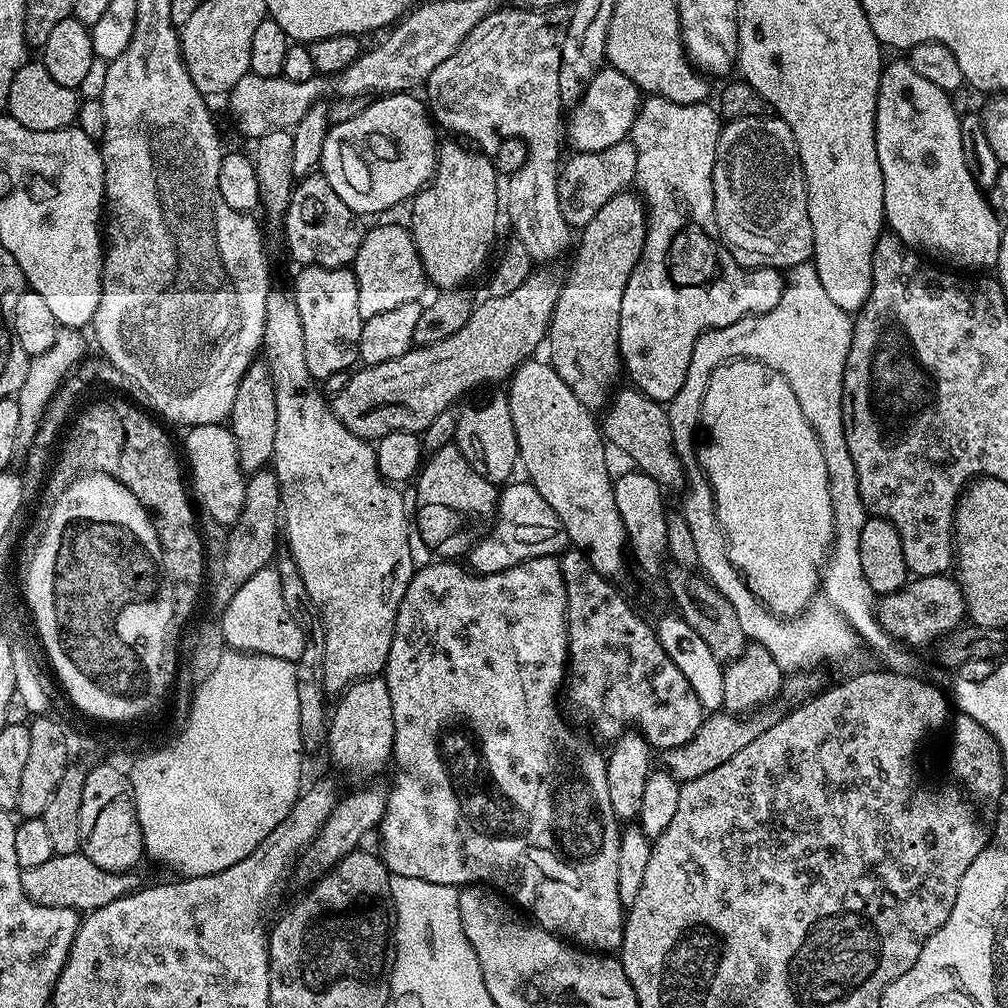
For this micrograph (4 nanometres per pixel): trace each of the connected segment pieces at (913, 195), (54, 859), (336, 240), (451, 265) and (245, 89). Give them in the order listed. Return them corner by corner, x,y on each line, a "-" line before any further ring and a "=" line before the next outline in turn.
907,59
885,63
884,73
880,75
876,107
876,149
884,179
884,218
891,235
917,253
932,255
933,261
943,262
956,270
992,270
998,258
1002,225
996,217
997,209
974,182
972,171
968,168
966,154
962,150
961,113
956,112
952,99
949,93
934,86
934,82
922,78
918,70
910,67
=
80,852
57,856
53,854
42,866
30,866
20,873
22,890
31,900
47,908
72,908
77,914
87,914
102,906
110,906
118,898
133,891
131,871
111,872
99,868
=
313,174
295,181
282,220
288,252
300,266
347,268
360,255
360,247
366,239
366,228
361,223
361,217
342,202
323,174
=
441,143
432,179
410,200
412,241
420,255
425,277
431,283
433,280
440,290
459,289
459,284
466,283
487,262
488,251
496,240
496,219
502,216
502,192
496,189
498,173
495,163
480,153
483,151
468,148
=
249,74
238,78
227,100
241,130
249,138
255,138
275,128
295,128
308,110
325,99
328,84
329,81
319,74
311,76
306,82
290,82
283,75
262,78

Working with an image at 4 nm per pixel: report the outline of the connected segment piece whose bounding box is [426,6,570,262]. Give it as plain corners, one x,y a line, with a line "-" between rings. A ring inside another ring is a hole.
519,6
513,7
513,9
513,12
497,10
493,12
491,16
486,17
481,24
474,26
474,30
470,30
468,37
466,37
453,52
445,55
444,59
435,65
433,73
430,74
426,83
426,90
428,90
426,105
431,119
435,121
440,128
442,126
448,132
457,132
460,136
469,136
469,138
473,140
473,142
471,141
473,145
484,146
480,144
488,143
491,145
493,142
499,141
505,136
516,136
519,140
523,140
525,146
528,147
528,161
526,162
526,166
522,166
520,172
514,173
507,181
506,220
508,216
509,222
512,223
513,230
516,231
515,239
524,247
526,254
530,254
530,258
534,262
552,262
548,260
554,259
555,256
562,255
563,252
568,252
570,248
570,245
564,240
564,231
570,226
562,214
562,206
558,198
558,181
562,171
562,159
560,160
560,134
562,138
562,120
560,124
560,113
562,113
560,104
560,64
563,61
562,32
560,28
559,30
556,29
555,26
547,20
546,17
548,16
545,15
543,11
527,11

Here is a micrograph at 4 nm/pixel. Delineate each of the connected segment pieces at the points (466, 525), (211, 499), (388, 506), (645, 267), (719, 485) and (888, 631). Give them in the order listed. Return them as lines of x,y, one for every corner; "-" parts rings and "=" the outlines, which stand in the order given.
455,443
442,445
429,460
427,457
423,461
415,484
420,501
416,504
416,512
414,508
414,528
433,554
440,554
452,543
475,543
493,523
493,513
498,508
497,485
472,469
=
223,423
194,424
185,432
188,432
184,436
184,452
188,455
186,468
192,471
190,488
195,503
218,522
227,526
235,525
246,498
246,473
240,468
238,446
231,427
=
276,290
269,291
266,298
266,322
264,323
264,355
267,357
268,369
272,371
274,382
274,402
278,406
278,426
274,434
274,454
271,467
280,483
280,502
282,505
282,528
288,531
288,548
292,551
291,563
296,565
302,582
306,582
306,590
310,590
310,598
314,598
314,606
320,612
320,621
324,627
324,690
329,694
343,693
349,684
369,676
381,675
390,654
390,642
394,638
394,622
398,618
398,606
402,602
402,594
406,594
406,586
410,586
414,571
414,561
410,558
410,512
404,509
404,496
397,485
387,481
380,475
376,465
376,450
369,441
358,438
342,426
342,422
332,413
331,403
326,399
321,385
306,370
306,346
302,334
302,318
298,314
295,299
=
648,96
641,103
640,113
637,114
632,127
631,141
636,147
638,154
638,166
636,167
635,183
640,184
639,195
646,201
650,209
650,219
648,222
648,233
644,249
640,255
640,261
636,264
635,270
630,274
630,282
626,282
626,294
622,294
622,314
620,315
620,359
626,372
632,375
631,383
640,389
650,399
661,402
671,402
682,390
682,382
686,382
686,374
690,366
690,358
698,338
703,332
710,332
713,329
729,328
732,323
738,322
747,316
760,316
770,310
774,310
779,299
784,293
785,277
775,268
754,268
747,269
740,265
732,257
727,248
724,247
716,231
716,215
714,214
714,182
712,181
712,171
714,170
714,158
718,150
720,141
720,129
722,127
722,117
715,107
711,108
711,103
702,104
679,104
670,102
661,96
=
739,358
729,359
727,362
720,365
718,368
713,368
712,377
710,382
706,386
706,394
704,395
704,401
700,407
700,422
703,431
708,431
708,445
700,452
700,468
708,475
708,484
712,487
712,496
716,499
716,515
714,520
719,527
723,528
725,537
728,542
728,557
730,562
735,566
740,575
744,578
744,583
748,585
753,596
756,597
759,603
763,604
773,616
777,618
795,618
807,609
808,603
811,602
813,596
816,595
816,589
820,585
822,569
825,566
826,561
829,558
830,549
833,545
833,537
836,535
836,515
832,509
832,503
830,502
830,486
828,485
828,475
826,474
826,458
822,458
822,446
818,442
816,437
816,431
810,426
810,422
806,418
806,414
802,414
802,406
798,402
798,398
790,388
790,383
786,382
786,378
782,378
782,374
766,374
766,366
762,366
757,360
742,360
=
945,574
943,576
922,576
919,578
909,579
906,585
903,588
898,589
894,593
886,593
879,597
877,606
876,606
876,617
879,620
882,627
884,627
884,632
886,635
891,636
893,640
899,642
904,646
912,646
908,644
928,644
933,640
933,642
939,641
941,638
948,635
949,632
955,630
955,628
961,627
966,620
966,605
964,602
964,592
960,588
959,579
953,578
951,580
951,575

